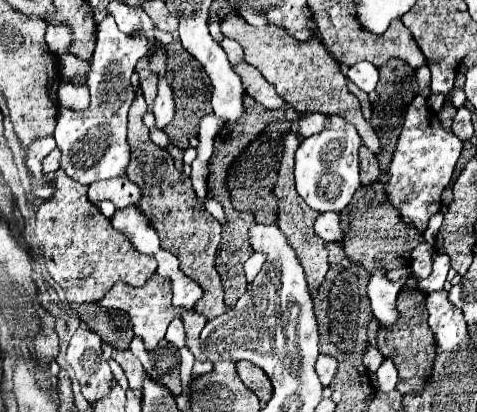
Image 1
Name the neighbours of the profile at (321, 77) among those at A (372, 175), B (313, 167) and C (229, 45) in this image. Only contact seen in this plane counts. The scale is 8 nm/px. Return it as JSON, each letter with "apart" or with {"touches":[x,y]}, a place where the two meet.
{"A":{"touches":[369,149]},"B":{"touches":[349,123]},"C":{"touches":[237,43]}}

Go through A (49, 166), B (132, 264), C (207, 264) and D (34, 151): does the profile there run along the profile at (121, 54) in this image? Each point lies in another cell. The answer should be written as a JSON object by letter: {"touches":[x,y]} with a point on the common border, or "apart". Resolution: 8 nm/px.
{"A":{"touches":[60,155]},"B":{"touches":[71,177]},"C":{"touches":[126,134]},"D":{"touches":[55,140]}}

